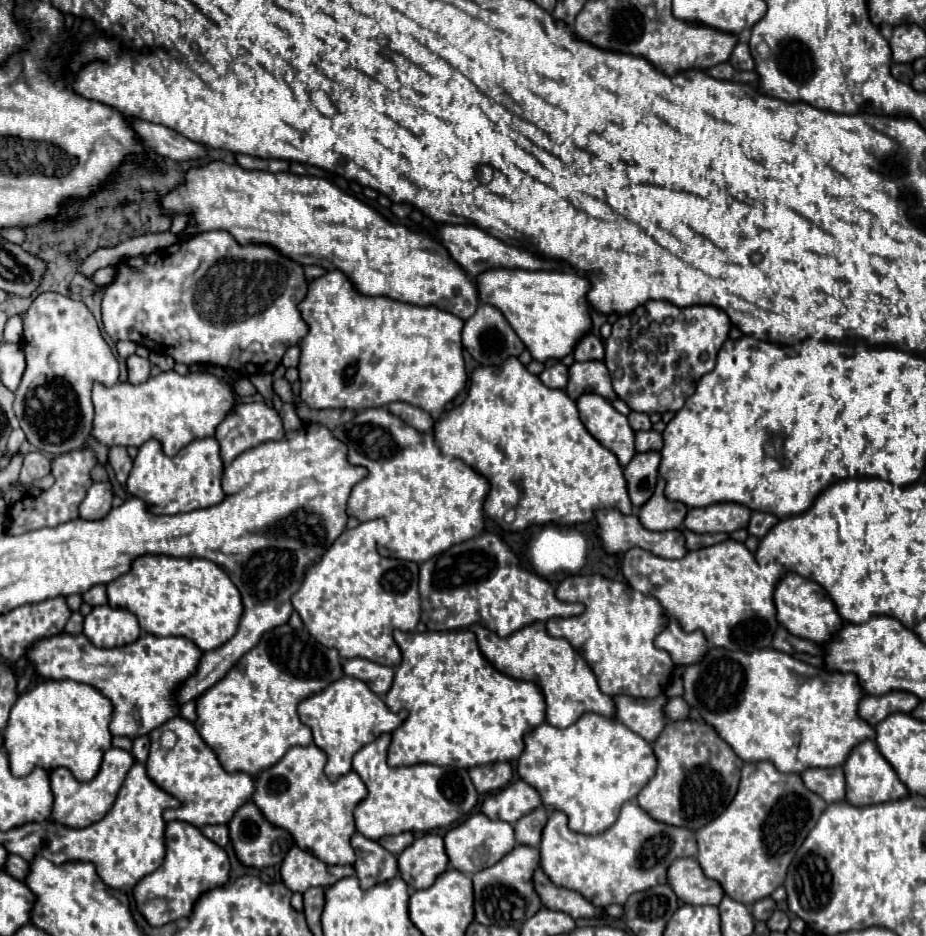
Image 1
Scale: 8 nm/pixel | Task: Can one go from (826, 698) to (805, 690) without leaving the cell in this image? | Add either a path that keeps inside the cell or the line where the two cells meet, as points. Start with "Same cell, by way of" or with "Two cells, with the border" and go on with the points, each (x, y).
Same cell, by way of (815, 697)

